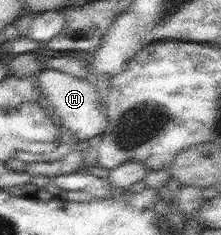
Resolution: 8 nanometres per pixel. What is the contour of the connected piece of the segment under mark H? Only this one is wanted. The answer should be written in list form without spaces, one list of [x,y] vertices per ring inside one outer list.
[[[50,68],[42,70],[39,74],[40,89],[62,119],[64,126],[72,131],[78,141],[91,143],[99,140],[108,127],[108,115],[105,105],[100,105],[100,97],[96,90],[97,83],[92,79],[78,78],[76,73],[68,74]]]

